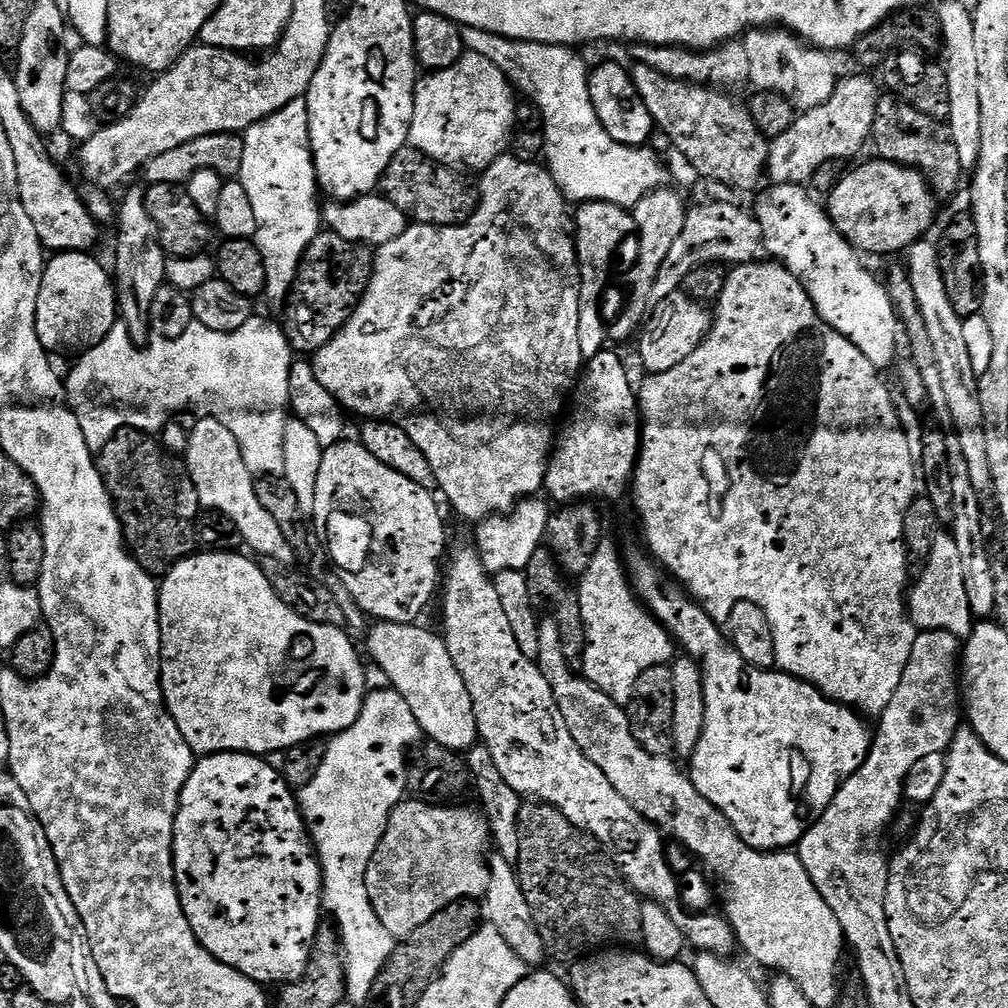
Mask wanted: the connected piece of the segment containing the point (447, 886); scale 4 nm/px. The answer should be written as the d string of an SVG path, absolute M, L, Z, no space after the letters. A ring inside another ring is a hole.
M405 799L390 814L382 842L370 858L366 894L370 894L370 906L374 906L378 922L393 938L414 934L422 922L454 902L479 901L488 893L488 819L483 811L452 807L456 806Z

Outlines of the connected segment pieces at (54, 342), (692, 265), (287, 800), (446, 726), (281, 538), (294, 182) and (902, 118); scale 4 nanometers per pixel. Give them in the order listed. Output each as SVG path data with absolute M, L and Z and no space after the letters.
M58 252L45 263L42 290L38 290L36 329L49 354L83 353L92 348L118 323L116 285L113 277L88 252Z
M720 200L714 201L713 204L700 204L697 208L689 207L682 234L678 234L670 254L666 254L666 262L662 262L662 270L658 270L652 299L659 302L670 294L681 291L683 279L691 271L707 268L712 264L755 264L763 261L765 256L762 226L751 211L743 212L738 205L723 204Z
M214 752L201 755L193 763L190 778L180 795L180 805L174 822L172 857L176 867L176 885L182 902L182 910L186 914L198 942L204 949L219 964L225 964L234 970L238 970L248 980L254 980L261 986L269 986L268 984L283 986L304 977L304 971L312 953L312 943L322 923L320 912L322 916L324 874L320 870L320 862L312 843L312 837L308 835L293 789L289 788L287 782L284 781L283 775L277 769L275 772L264 760L267 759L247 752Z
M384 621L373 623L366 634L368 652L372 656L371 661L382 668L390 680L391 687L401 694L402 698L406 698L425 737L452 751L466 752L479 741L477 719L474 718L469 691L454 666L454 660L450 656L449 648L443 637L421 626L420 624L386 623Z
M205 415L188 433L189 444L186 453L186 467L194 486L198 490L198 498L205 509L220 512L238 530L242 530L245 545L253 548L260 556L278 558L278 562L292 564L294 553L290 542L286 542L286 534L278 530L278 522L270 518L269 512L258 502L256 480L252 471L246 466L242 458L242 450L238 446L238 438L222 426L210 415Z
M307 99L290 102L290 106L278 110L278 114L250 126L242 134L242 139L244 149L238 183L246 190L246 195L254 206L254 218L258 218L254 239L262 254L262 262L266 262L266 286L263 299L269 300L272 304L283 305L292 292L300 263L310 242L314 242L314 238L322 230L322 204L321 201L316 201L318 185L308 133Z
M884 94L881 95L876 111L871 143L876 144L875 155L879 159L903 164L906 168L915 168L931 178L941 197L955 194L962 175L958 146L954 146L951 132L941 121L922 114L922 110L914 110L914 106L895 95Z

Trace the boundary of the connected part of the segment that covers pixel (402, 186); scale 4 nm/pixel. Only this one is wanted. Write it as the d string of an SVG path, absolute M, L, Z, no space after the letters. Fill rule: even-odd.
M405 146L402 150L398 150L398 154L394 154L390 166L386 166L384 176L380 180L379 191L387 200L394 202L394 206L398 206L398 210L402 210L402 214L407 216L409 221L418 224L433 224L439 228L449 228L455 224L467 224L473 212L476 211L478 200L473 195L473 185L471 188L464 181L463 175L465 176L463 171L446 164L439 164L437 160L432 160L426 154L422 154L417 148Z

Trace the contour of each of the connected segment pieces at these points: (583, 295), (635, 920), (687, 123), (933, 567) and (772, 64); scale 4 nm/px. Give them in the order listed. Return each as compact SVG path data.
M590 200L587 204L579 205L575 209L574 212L574 239L576 242L576 259L578 261L578 267L580 270L580 309L578 310L578 346L582 346L582 354L584 355L585 361L590 358L594 358L594 354L598 354L599 352L605 351L606 345L604 343L609 343L610 340L610 332L606 327L606 320L604 324L604 316L600 313L600 299L604 296L604 291L608 288L608 275L612 272L612 259L616 256L616 251L619 250L620 247L624 244L624 239L627 238L628 235L633 235L634 225L632 222L632 213L629 209L623 208L622 206L618 206L617 204L611 204L610 202L598 202L597 200Z
M528 802L520 809L518 818L518 858L516 877L526 894L530 914L542 934L544 950L549 961L557 960L571 966L584 956L609 948L631 949L642 941L641 897L624 882L615 864L608 859L600 843L580 828L576 828L551 804Z
M636 64L631 69L632 81L636 93L642 98L646 110L652 115L652 123L669 136L671 143L690 158L694 168L705 181L717 180L728 188L737 188L740 192L748 192L751 188L761 187L768 167L769 137L764 135L752 117L752 109L747 103L739 104L735 95L724 90L717 90L712 86L694 84L690 80L675 80L666 74L658 74L658 70L648 68L644 64Z
M950 534L937 535L930 554L923 561L924 569L920 577L915 577L906 603L910 609L912 621L917 629L944 630L951 636L966 638L974 627L974 617L970 610L970 602L966 598L966 581L962 578L962 558L958 555L958 546L954 546L954 538Z
M776 26L757 28L742 40L750 61L750 84L756 92L777 92L786 97L797 113L822 106L838 83L833 53L809 46L799 36Z

